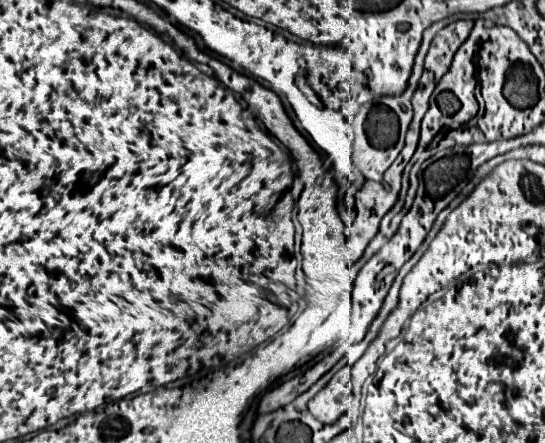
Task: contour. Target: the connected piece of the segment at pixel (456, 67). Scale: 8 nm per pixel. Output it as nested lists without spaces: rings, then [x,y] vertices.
[[[474,25],[469,38],[455,52],[455,58],[453,58],[447,74],[435,86],[435,88],[443,88],[443,91],[453,92],[460,101],[463,101],[463,104],[467,104],[467,116],[461,116],[461,120],[455,120],[455,126],[467,124],[479,112],[479,104],[477,104],[473,90],[478,83],[475,78],[477,76],[475,56],[482,43],[482,33],[485,33],[485,29],[475,29]]]

